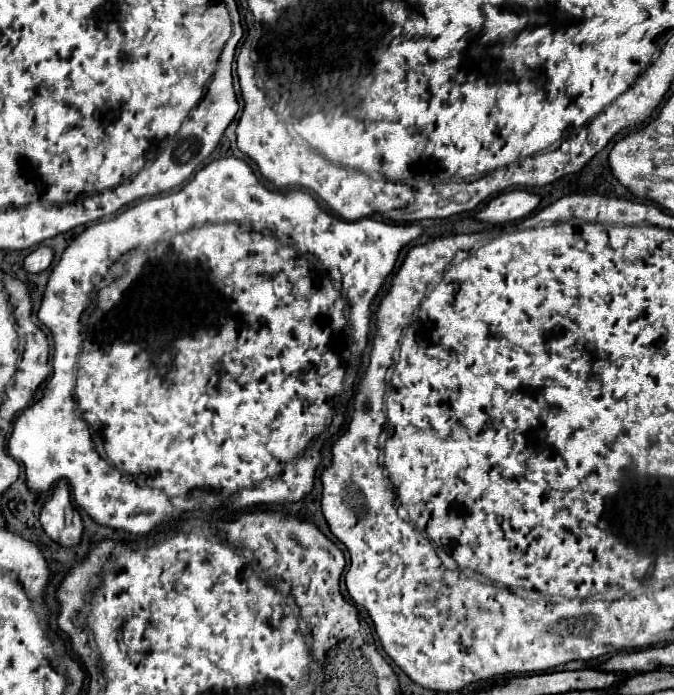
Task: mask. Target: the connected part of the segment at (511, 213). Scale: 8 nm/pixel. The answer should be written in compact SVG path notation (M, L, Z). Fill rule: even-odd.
M513 189L505 191L499 197L491 199L483 211L477 213L477 219L487 223L507 223L507 221L519 221L525 219L529 213L533 213L539 205L541 197L535 193L529 193L525 189Z

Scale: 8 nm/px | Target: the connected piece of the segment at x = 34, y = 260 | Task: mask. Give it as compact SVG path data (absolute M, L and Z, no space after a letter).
M37 247L31 255L25 259L25 271L29 273L41 273L45 271L53 261L53 249L51 247Z

